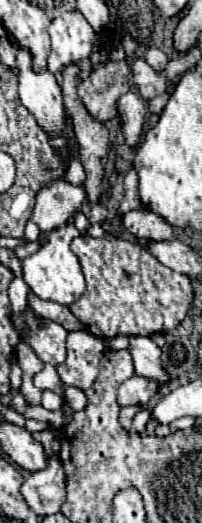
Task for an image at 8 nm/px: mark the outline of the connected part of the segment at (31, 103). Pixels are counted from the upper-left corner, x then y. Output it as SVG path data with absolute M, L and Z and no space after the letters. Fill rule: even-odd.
M18 49L16 55L18 65L18 93L20 101L36 119L40 119L40 127L48 127L52 131L52 143L64 151L64 139L60 139L60 119L64 119L64 103L62 89L54 77L54 73L34 71L32 53L28 49Z

